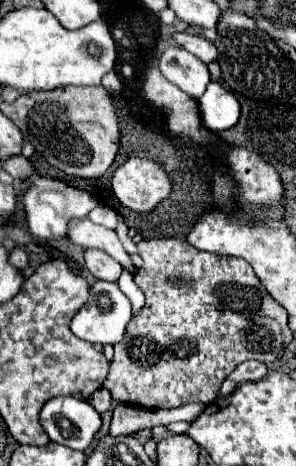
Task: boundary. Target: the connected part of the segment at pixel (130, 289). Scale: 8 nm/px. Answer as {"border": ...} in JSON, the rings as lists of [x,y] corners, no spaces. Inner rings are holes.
{"border":[[[123,267],[121,277],[117,279],[117,285],[119,285],[121,291],[131,299],[131,303],[133,303],[133,315],[135,315],[135,311],[143,307],[143,295],[141,295],[141,289],[139,289],[139,287],[135,285],[135,281],[133,281],[133,273]]]}

